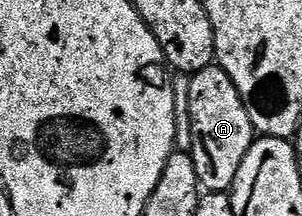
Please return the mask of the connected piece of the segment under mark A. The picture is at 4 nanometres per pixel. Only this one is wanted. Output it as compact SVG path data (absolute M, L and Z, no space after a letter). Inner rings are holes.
M218 64L209 65L201 72L190 75L187 84L187 111L191 121L189 153L193 160L193 168L197 168L200 187L207 192L230 191L237 176L237 168L241 168L241 160L245 160L245 152L249 152L251 143L257 137L257 131L249 120L249 112L245 112L245 104L233 80L229 80L227 73Z

